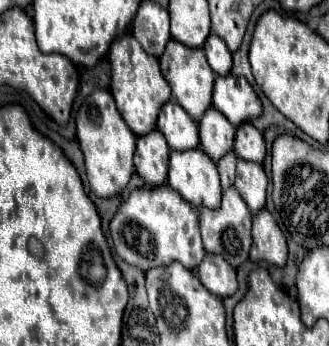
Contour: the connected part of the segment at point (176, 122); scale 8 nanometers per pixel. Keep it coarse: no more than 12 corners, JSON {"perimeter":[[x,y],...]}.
{"perimeter":[[167,101],[157,129],[171,149],[199,147],[197,123]]}

